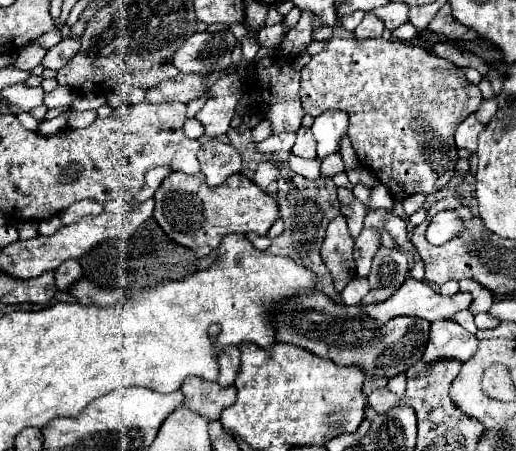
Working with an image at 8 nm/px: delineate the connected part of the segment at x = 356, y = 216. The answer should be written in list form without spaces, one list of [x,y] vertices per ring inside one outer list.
[[[339,188],[339,202],[341,202],[341,212],[347,216],[347,226],[353,238],[357,238],[363,230],[363,220],[367,216],[367,206],[359,202],[349,188]]]

